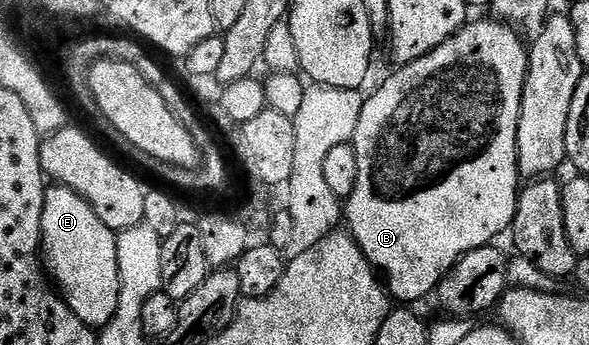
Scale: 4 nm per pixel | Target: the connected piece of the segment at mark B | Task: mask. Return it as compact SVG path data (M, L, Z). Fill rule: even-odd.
M489 19L478 20L475 24L467 23L455 36L436 46L436 50L424 54L424 58L416 58L416 62L403 64L394 70L398 72L392 73L371 96L365 97L360 110L360 122L356 122L356 134L352 141L356 150L356 186L352 194L344 200L344 224L347 224L345 227L349 235L354 237L366 259L384 277L387 293L398 302L422 300L429 292L431 295L442 281L442 277L454 267L458 259L467 256L472 250L493 245L497 241L494 239L514 223L520 191L516 138L520 122L522 91L526 81L526 67L530 57L523 37L510 29L507 24L503 24L501 20Z

